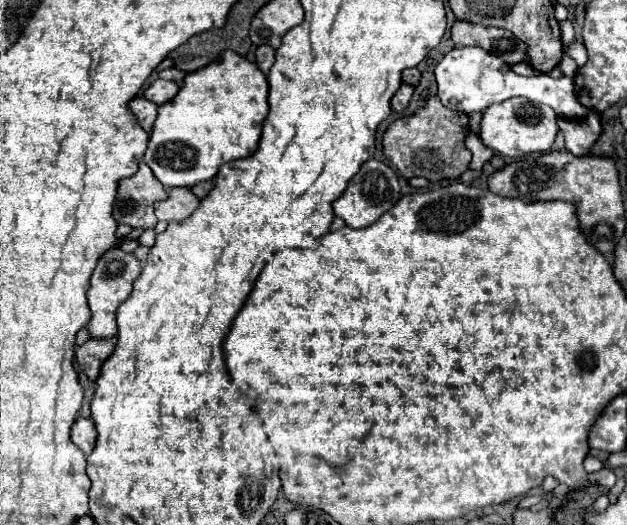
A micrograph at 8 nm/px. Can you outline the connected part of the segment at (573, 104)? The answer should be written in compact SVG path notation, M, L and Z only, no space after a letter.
M464 46L464 48L452 48L448 54L444 54L444 58L436 64L434 68L436 72L436 82L438 82L438 96L442 100L444 106L452 108L452 110L460 110L464 114L472 114L472 112L484 112L488 106L492 104L500 104L508 98L514 96L524 96L532 102L538 104L548 104L550 108L554 108L554 112L560 118L584 118L584 114L588 114L590 110L584 108L576 94L574 94L574 78L560 78L554 80L546 74L540 76L520 76L516 72L512 72L512 68L500 60L496 54L490 54L486 50L482 50L480 46Z

